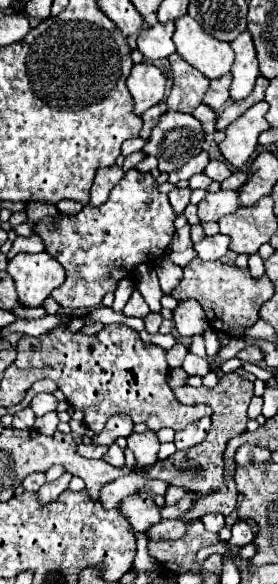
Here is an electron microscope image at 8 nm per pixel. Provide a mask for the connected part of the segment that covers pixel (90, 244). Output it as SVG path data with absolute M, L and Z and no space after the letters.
M132 168L112 188L110 198L102 206L84 206L72 216L58 212L56 216L46 216L36 222L34 234L42 238L46 246L44 250L66 270L66 280L52 292L52 298L62 308L70 310L98 308L102 296L114 292L122 278L130 278L140 264L154 264L166 254L176 232L176 216L178 214L172 210L168 196L158 192L156 178L150 172L138 172Z

